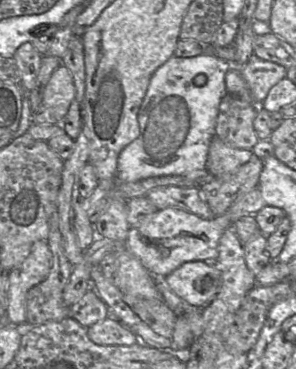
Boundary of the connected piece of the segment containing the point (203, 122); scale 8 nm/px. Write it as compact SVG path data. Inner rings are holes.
M203 53L199 56L189 58L177 57L176 55L173 55L162 66L160 66L151 76L146 94L138 112L138 124L140 129L139 135L135 140L128 144L118 156L116 173L118 181L135 182L150 177L167 175L182 175L189 178L191 181L205 181L206 179L208 179L209 172L207 170L207 158L211 142L215 137L215 127L217 122L219 105L222 98L228 94L225 85L225 75L227 71L233 67L239 66L235 66L235 62L229 62L210 53Z

